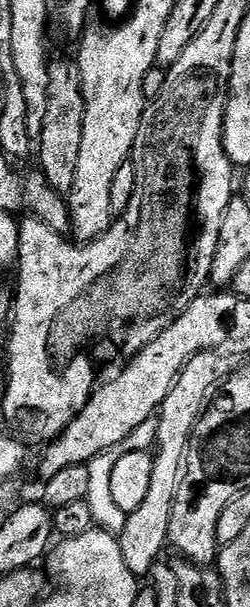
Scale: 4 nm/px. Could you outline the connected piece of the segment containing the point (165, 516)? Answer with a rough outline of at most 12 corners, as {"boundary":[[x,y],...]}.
{"boundary":[[189,359],[160,406],[150,489],[118,533],[126,569],[151,576],[206,404],[234,370]]}

